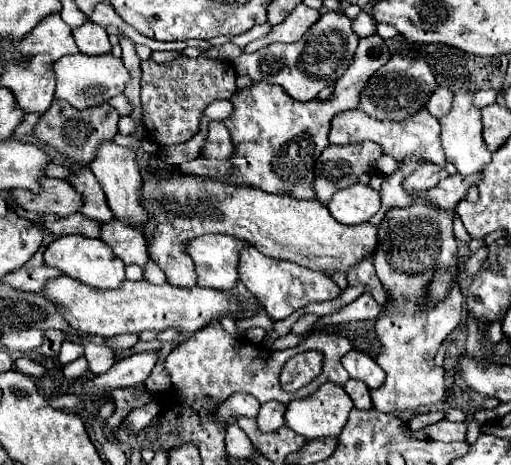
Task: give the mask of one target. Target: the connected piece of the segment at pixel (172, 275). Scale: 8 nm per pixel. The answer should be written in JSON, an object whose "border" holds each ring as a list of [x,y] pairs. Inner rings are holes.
{"border":[[[157,174],[145,176],[141,204],[157,222],[157,230],[149,242],[149,256],[163,268],[167,282],[181,288],[197,286],[193,260],[183,252],[183,246],[203,234],[231,234],[269,258],[289,260],[329,274],[347,272],[359,260],[371,256],[379,244],[377,226],[369,222],[357,226],[339,224],[317,200],[297,200],[251,186],[229,186],[213,178],[179,174],[167,178]]]}

